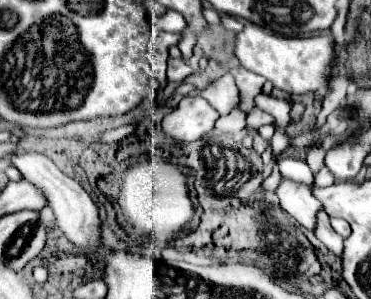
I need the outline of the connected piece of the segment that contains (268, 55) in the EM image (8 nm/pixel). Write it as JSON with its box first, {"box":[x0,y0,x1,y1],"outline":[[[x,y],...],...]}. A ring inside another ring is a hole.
{"box":[234,23,334,95],"outline":[[[246,23],[244,29],[236,35],[234,55],[244,69],[266,77],[276,89],[282,89],[292,95],[308,91],[324,93],[330,75],[330,61],[334,57],[334,45],[330,35],[290,37],[258,27],[254,23]]]}

